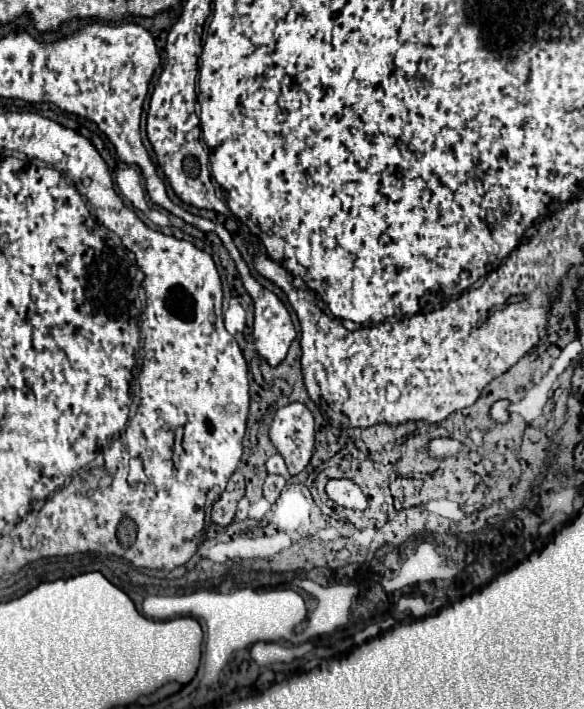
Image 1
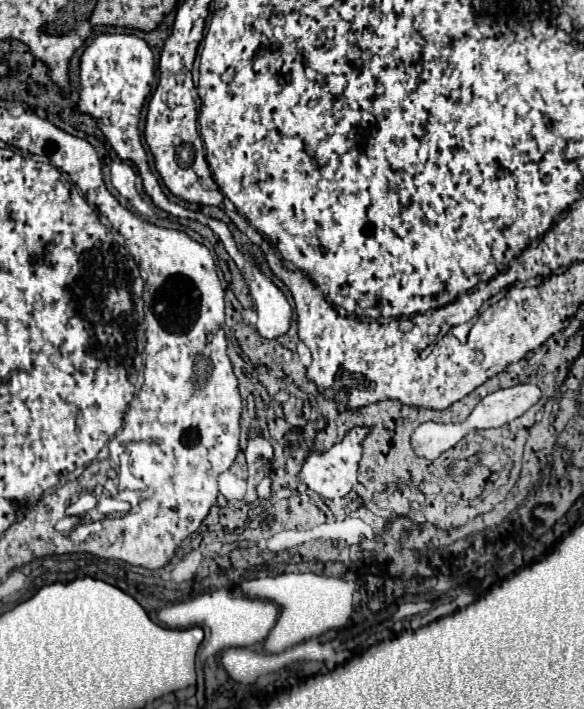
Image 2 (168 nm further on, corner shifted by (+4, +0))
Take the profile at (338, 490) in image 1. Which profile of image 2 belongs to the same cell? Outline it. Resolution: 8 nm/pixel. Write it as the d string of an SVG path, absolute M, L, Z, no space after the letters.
M354 426L330 450L326 450L326 452L318 452L318 450L308 452L304 462L302 462L302 468L298 472L298 478L310 490L322 494L324 498L342 498L342 496L346 496L352 490L352 486L356 484L356 470L358 470L360 454L362 454L362 442L370 434L370 430L372 428L368 428L368 426Z

